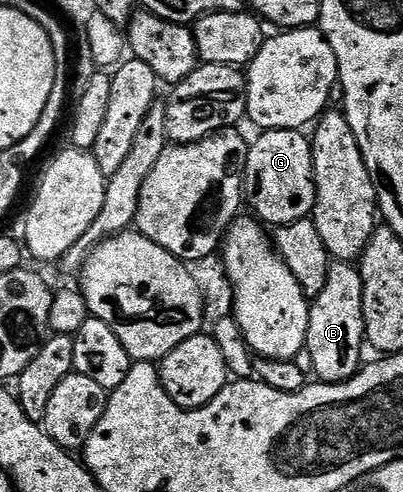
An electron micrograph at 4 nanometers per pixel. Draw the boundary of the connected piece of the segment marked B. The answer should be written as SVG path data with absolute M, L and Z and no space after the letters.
M333 261L328 267L326 288L311 299L308 308L306 353L312 361L312 374L321 382L345 382L362 365L364 336L364 289L359 269L350 262Z

